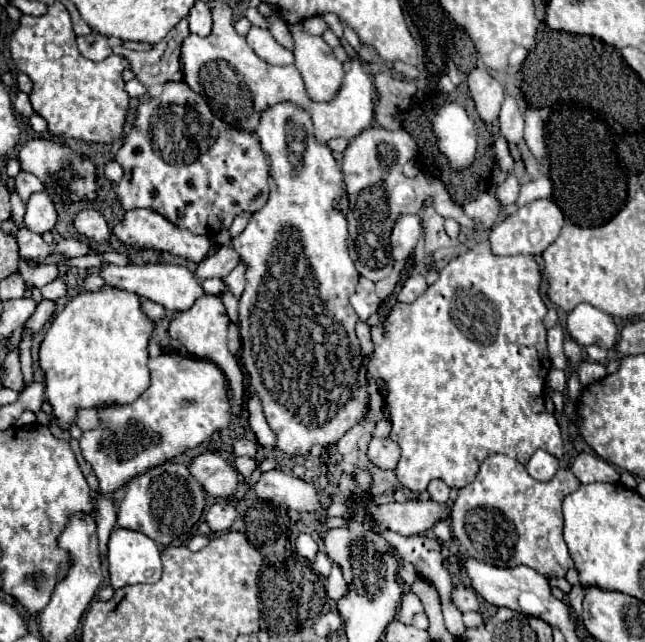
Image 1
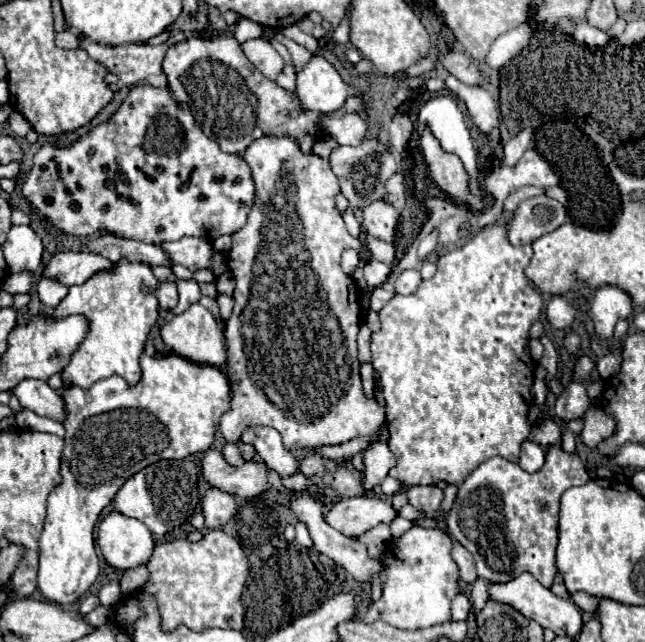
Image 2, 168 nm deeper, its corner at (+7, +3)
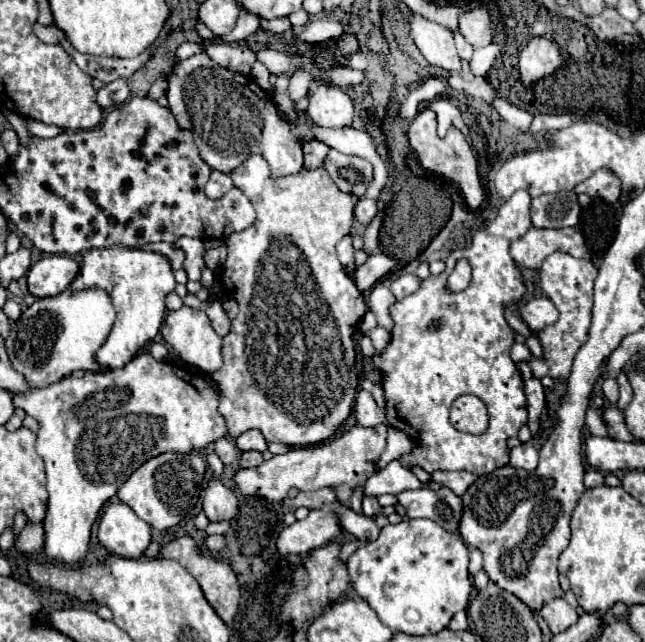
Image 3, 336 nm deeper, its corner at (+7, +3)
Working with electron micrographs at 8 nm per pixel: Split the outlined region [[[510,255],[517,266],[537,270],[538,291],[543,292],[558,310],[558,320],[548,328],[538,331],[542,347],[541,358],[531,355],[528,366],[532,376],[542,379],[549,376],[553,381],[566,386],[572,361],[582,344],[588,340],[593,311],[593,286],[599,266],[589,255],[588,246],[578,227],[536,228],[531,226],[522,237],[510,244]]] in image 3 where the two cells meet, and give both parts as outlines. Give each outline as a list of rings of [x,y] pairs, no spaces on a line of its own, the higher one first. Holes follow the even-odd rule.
[[[531,226],[522,237],[510,244],[510,255],[517,266],[537,270],[555,251],[572,257],[591,258],[584,236],[578,227],[536,228]]]
[[[562,251],[548,255],[537,269],[536,281],[540,279],[538,291],[552,301],[559,315],[553,325],[538,331],[537,336],[542,347],[541,358],[531,355],[527,361],[533,377],[541,380],[549,376],[556,383],[560,384],[559,381],[562,381],[562,386],[566,386],[572,372],[572,361],[582,344],[588,340],[593,311],[593,286],[598,272],[598,263],[592,258],[572,257]]]

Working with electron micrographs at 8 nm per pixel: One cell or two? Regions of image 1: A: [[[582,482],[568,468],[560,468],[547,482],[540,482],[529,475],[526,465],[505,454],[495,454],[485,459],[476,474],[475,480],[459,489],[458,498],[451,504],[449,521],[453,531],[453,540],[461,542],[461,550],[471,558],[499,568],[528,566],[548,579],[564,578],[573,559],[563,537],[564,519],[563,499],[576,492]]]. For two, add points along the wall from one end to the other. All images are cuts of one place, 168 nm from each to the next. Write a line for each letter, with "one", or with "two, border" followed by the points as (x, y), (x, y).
A: one

